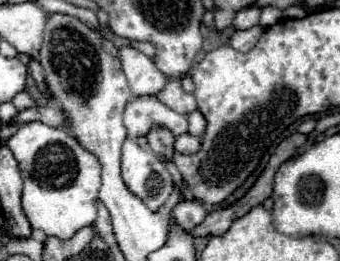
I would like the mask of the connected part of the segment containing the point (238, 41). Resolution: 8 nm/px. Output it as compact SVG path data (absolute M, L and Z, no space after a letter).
M259 25L251 27L247 31L233 31L229 45L233 49L237 49L237 51L249 51L249 49L253 49L257 45L257 41L259 41L261 35L263 35L263 29Z

